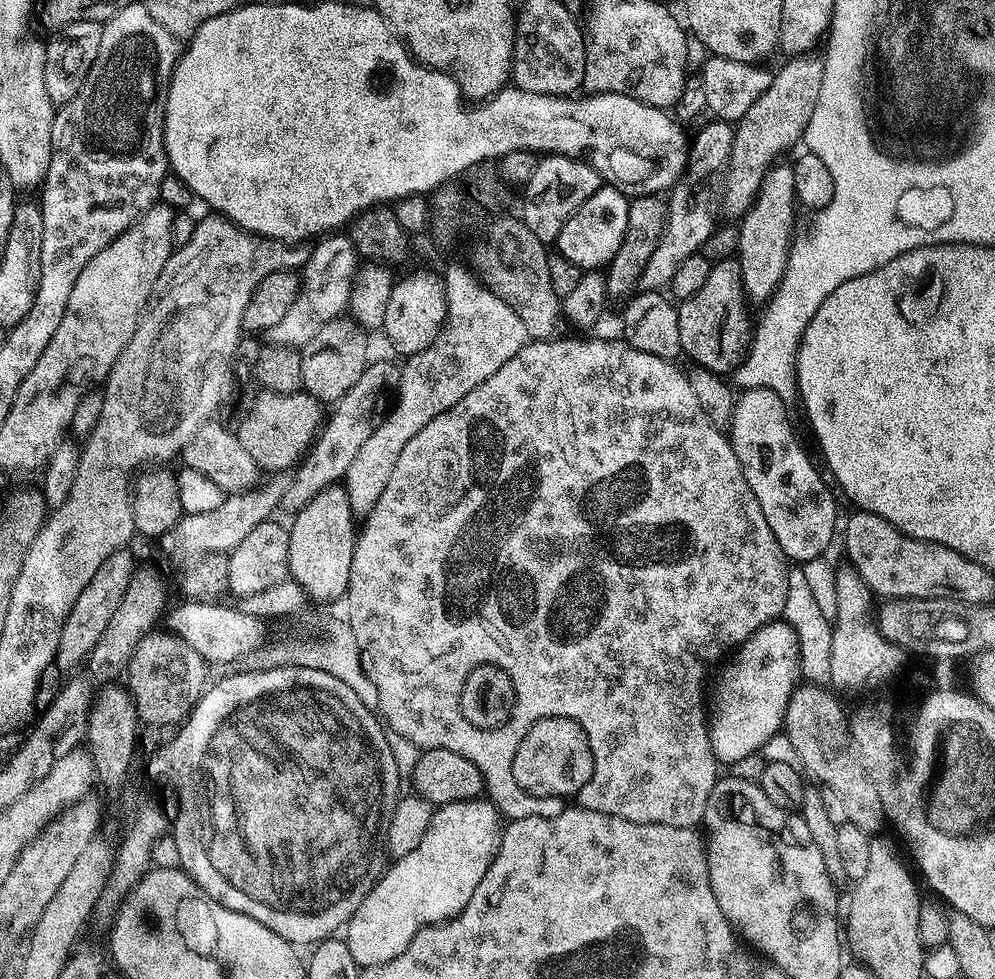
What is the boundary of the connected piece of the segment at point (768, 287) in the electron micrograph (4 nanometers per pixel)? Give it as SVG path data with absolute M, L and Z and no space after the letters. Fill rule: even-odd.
M784 163L773 164L770 171L764 175L756 201L748 207L738 224L740 273L744 291L753 301L767 301L773 290L778 287L782 274L786 270L788 249L794 240L792 237L792 207L797 207L798 201L794 190L792 164Z

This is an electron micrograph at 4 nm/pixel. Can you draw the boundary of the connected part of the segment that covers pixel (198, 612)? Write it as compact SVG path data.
M220 602L184 603L188 604L180 604L173 612L171 609L167 613L167 631L182 638L194 650L198 650L198 654L205 662L214 660L218 664L226 664L230 660L240 659L259 646L260 635L265 628L260 617L241 612L236 606L226 608L218 604Z

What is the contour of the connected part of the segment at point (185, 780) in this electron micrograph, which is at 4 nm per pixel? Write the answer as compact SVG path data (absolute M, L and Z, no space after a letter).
M268 666L261 672L236 672L233 676L224 676L216 685L205 691L190 715L175 729L176 737L172 744L164 744L159 749L163 756L180 756L180 768L192 768L192 772L176 772L173 780L180 780L174 789L174 796L184 796L184 800L175 809L174 837L178 844L179 867L214 902L262 922L266 930L274 930L278 938L290 942L293 946L308 944L315 946L322 940L337 935L336 932L347 925L348 919L362 906L362 898L378 883L386 867L386 852L382 847L382 816L380 820L380 795L384 784L396 776L392 765L392 748L388 745L389 733L383 727L372 728L364 717L365 709L358 694L346 686L334 674L317 668L297 668L295 666Z

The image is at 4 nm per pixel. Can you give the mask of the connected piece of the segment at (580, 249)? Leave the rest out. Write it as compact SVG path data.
M601 186L586 198L586 202L582 202L582 206L578 206L578 210L574 210L566 226L562 226L562 234L558 234L554 245L555 251L570 258L570 262L582 270L607 269L626 234L629 201L629 197L614 186Z

